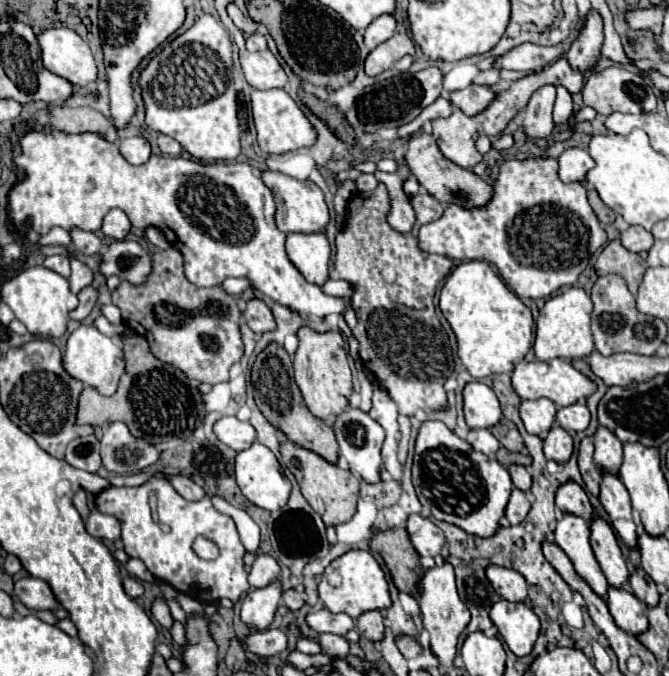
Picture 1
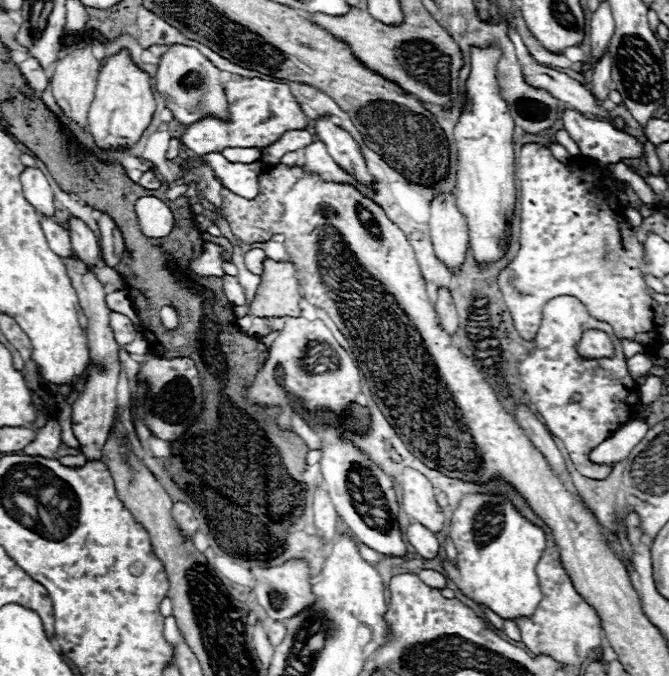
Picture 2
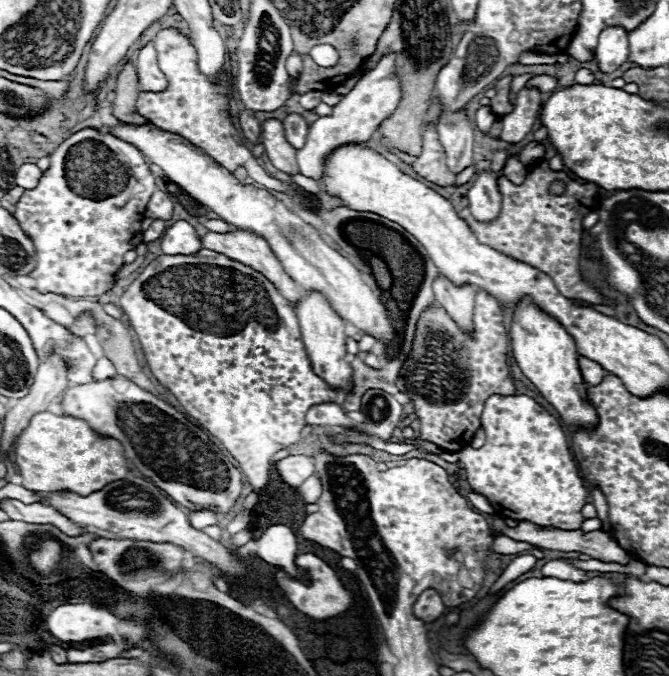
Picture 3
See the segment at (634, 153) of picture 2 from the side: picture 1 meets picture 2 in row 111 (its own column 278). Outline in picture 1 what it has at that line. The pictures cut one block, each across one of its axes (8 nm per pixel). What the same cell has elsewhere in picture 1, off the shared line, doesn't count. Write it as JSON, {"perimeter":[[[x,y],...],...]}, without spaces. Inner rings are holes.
{"perimeter":[[[256,554],[254,564],[250,570],[250,586],[252,588],[262,588],[268,586],[270,580],[280,576],[280,566],[270,554]]]}

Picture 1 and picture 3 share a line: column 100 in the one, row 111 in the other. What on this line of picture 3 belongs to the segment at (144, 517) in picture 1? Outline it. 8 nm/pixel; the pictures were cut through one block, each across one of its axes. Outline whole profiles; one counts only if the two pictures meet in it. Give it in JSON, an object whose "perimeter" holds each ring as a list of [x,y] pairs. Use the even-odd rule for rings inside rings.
{"perimeter":[[[504,76],[504,78],[500,78],[494,84],[496,96],[490,100],[490,108],[500,118],[506,116],[506,114],[510,114],[510,110],[514,110],[512,104],[510,104],[510,82],[512,82],[512,78],[510,76]]]}

